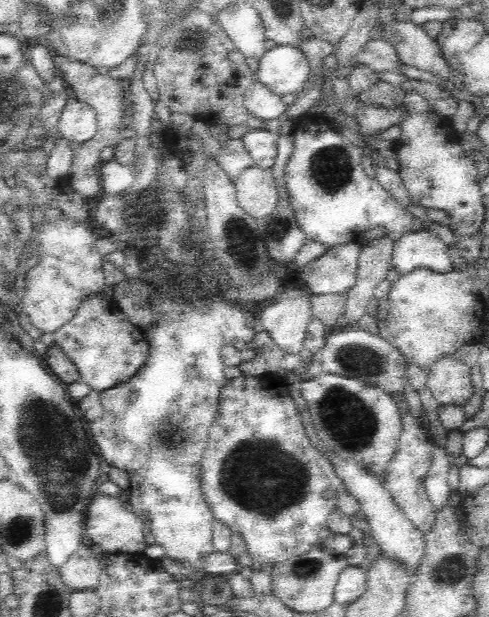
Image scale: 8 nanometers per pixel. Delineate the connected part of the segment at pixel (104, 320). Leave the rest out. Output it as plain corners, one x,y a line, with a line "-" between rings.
103,292
84,298
70,322
53,332
54,343
78,369
80,378
91,390
102,392
123,383
144,366
149,355
148,340
144,331
132,324
117,304

